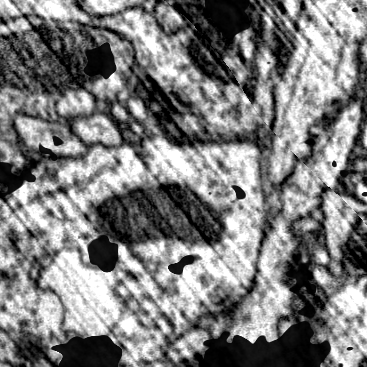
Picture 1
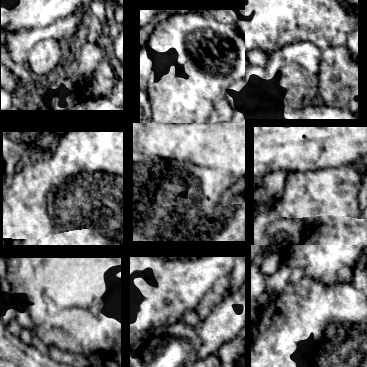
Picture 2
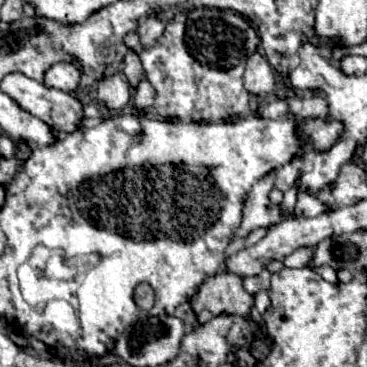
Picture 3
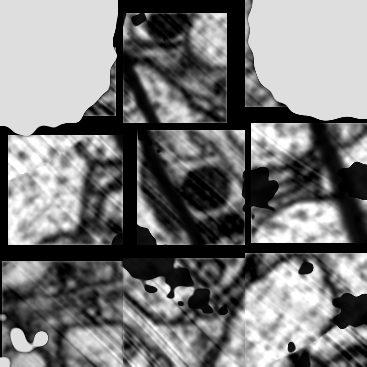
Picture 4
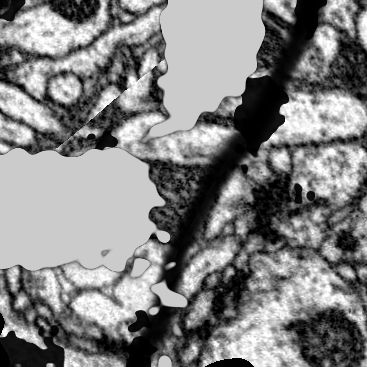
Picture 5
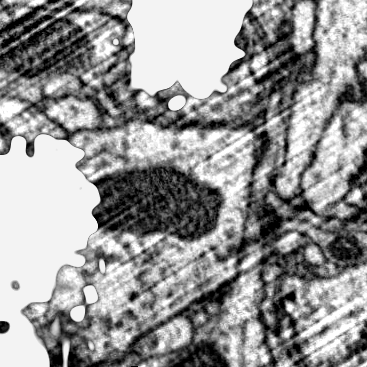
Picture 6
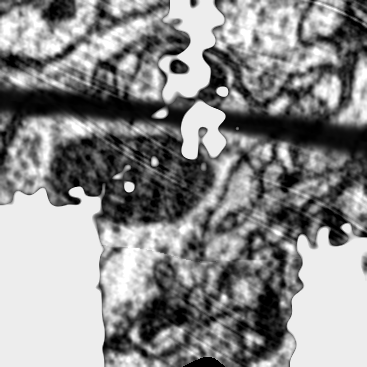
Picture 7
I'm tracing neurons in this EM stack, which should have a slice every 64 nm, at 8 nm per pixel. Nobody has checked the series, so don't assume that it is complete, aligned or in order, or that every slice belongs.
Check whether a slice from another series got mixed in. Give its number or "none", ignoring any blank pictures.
4

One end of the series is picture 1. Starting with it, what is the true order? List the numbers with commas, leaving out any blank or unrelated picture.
1, 6, 3, 7, 5, 2

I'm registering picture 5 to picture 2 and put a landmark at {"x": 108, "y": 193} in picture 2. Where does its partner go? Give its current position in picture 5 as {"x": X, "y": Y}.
{"x": 162, "y": 183}

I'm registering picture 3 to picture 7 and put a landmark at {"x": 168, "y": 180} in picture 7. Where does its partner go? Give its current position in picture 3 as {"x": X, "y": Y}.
{"x": 181, "y": 204}

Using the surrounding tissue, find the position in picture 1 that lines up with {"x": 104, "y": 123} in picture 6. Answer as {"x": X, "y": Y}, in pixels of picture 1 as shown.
{"x": 117, "y": 135}

